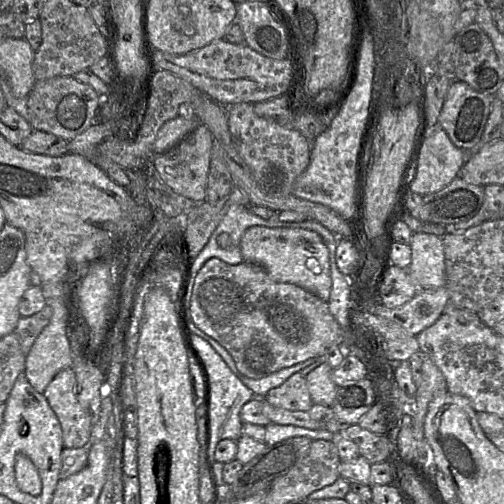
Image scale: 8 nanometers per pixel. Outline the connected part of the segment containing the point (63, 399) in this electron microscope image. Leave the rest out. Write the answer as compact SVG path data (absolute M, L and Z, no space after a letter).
M72 367L60 371L43 395L60 422L64 448L78 449L90 445L93 441L92 417L78 401Z

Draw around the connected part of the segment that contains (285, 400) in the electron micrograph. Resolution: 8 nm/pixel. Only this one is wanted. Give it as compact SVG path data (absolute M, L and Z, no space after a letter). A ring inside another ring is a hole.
M299 372L291 375L280 386L269 390L263 398L275 407L291 411L308 412L314 405L308 391L306 377Z

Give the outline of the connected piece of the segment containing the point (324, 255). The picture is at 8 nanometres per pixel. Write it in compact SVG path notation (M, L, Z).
M251 226L240 240L240 251L244 262L261 266L274 280L300 286L328 302L332 287L329 251L316 232L300 228Z

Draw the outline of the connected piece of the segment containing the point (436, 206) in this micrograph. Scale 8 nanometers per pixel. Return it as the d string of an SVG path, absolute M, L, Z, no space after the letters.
M459 175L441 190L423 196L418 220L444 226L467 221L480 210L484 190L485 186L467 183Z

